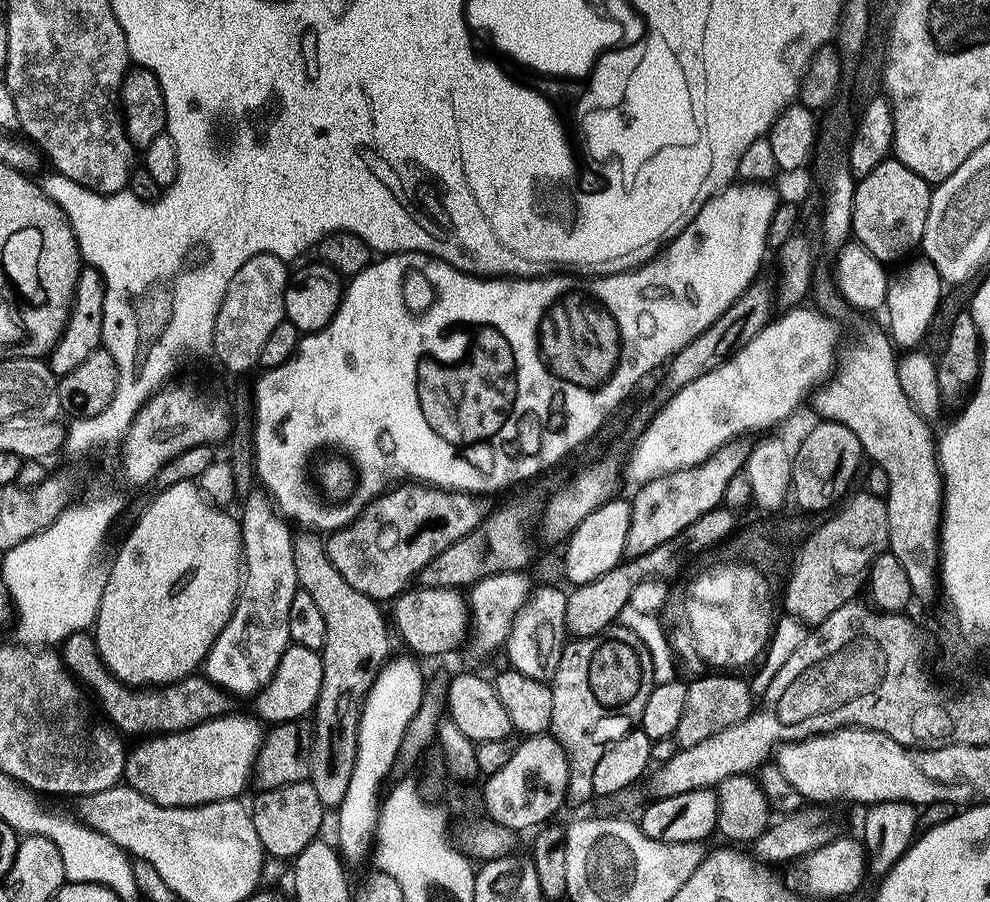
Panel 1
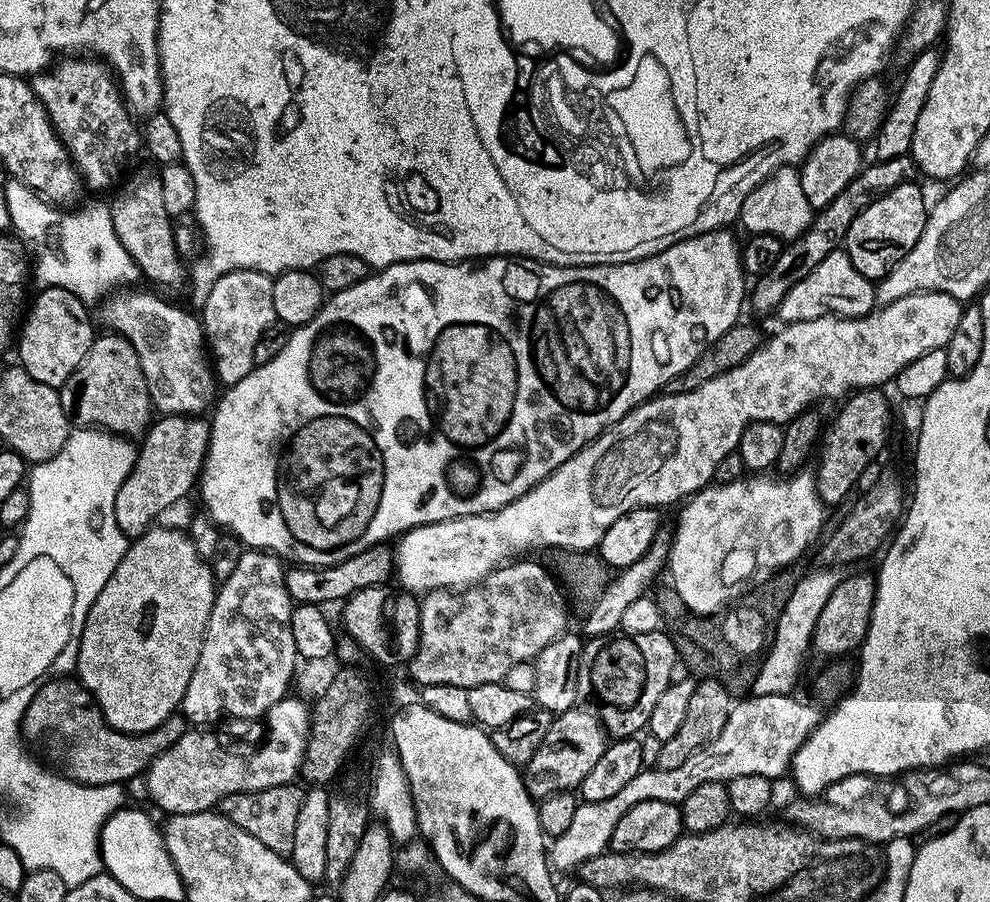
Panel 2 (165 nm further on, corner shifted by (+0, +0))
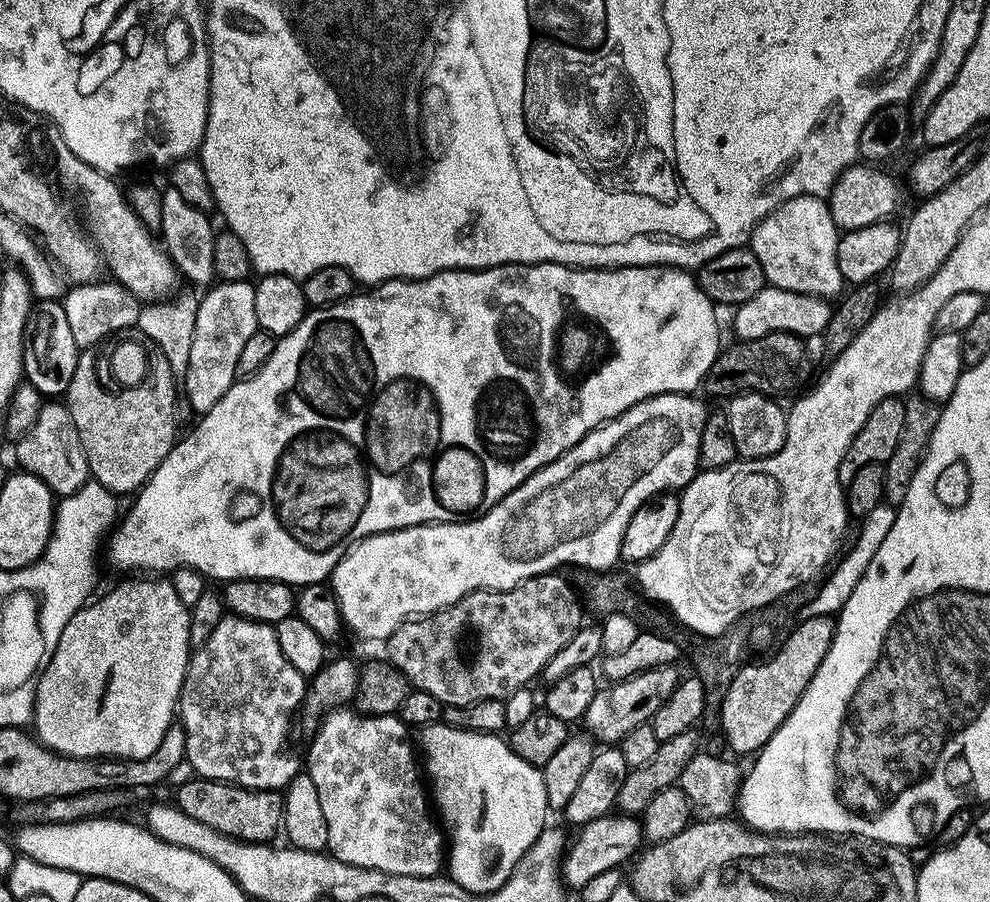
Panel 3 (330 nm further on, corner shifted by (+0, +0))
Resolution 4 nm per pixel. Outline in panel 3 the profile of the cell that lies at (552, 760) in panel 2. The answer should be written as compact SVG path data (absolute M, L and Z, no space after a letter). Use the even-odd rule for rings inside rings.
M667 664L609 683L609 688L597 687L590 706L586 706L582 721L583 727L588 727L587 735L600 742L619 742L626 734L630 734L630 730L634 730L634 726L649 723L658 706L662 706L662 702L666 702L666 698L670 698L670 694L674 694L674 690L680 685L682 673L678 669L676 664Z

